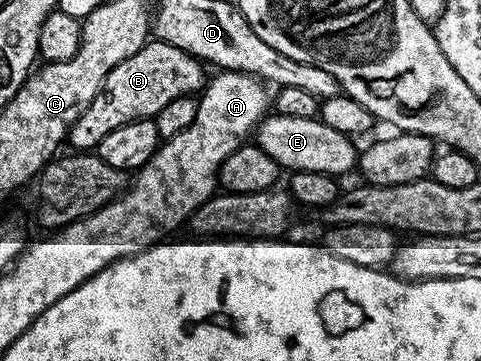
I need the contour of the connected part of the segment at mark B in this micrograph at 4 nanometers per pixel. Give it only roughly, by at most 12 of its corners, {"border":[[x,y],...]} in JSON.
{"border":[[156,39],[112,69],[68,144],[96,150],[115,127],[200,94],[200,60]]}

